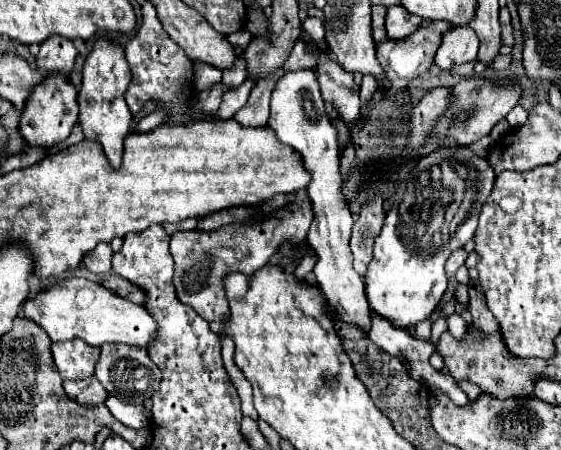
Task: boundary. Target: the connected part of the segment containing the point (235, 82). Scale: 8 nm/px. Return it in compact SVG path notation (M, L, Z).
M238 59L232 69L224 71L222 81L224 81L224 85L230 87L230 89L236 89L238 85L242 85L242 83L244 83L244 61Z

